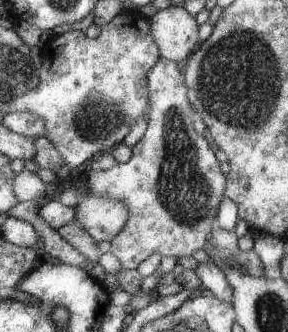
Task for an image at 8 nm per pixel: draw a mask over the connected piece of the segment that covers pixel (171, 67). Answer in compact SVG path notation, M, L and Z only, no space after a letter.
M161 58L159 63L147 74L150 104L147 115L148 128L141 140L133 147L133 156L126 164L114 168L92 169L87 176L87 191L97 197L123 201L130 208L130 220L126 228L110 242L109 251L119 260L122 269L135 270L151 254L172 256L175 259L193 256L199 250L207 254L212 250L212 237L216 232L217 214L226 198L227 175L221 170L211 144L197 134L193 121L198 118L191 105L185 83L183 66L177 62Z

